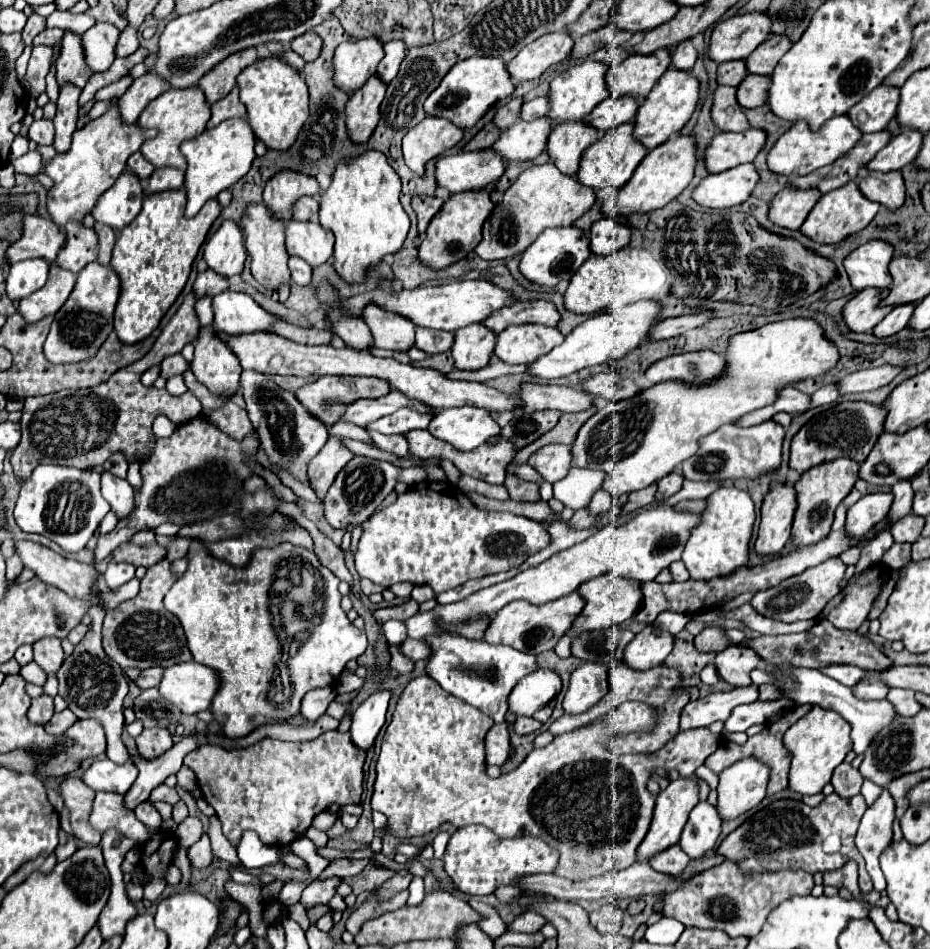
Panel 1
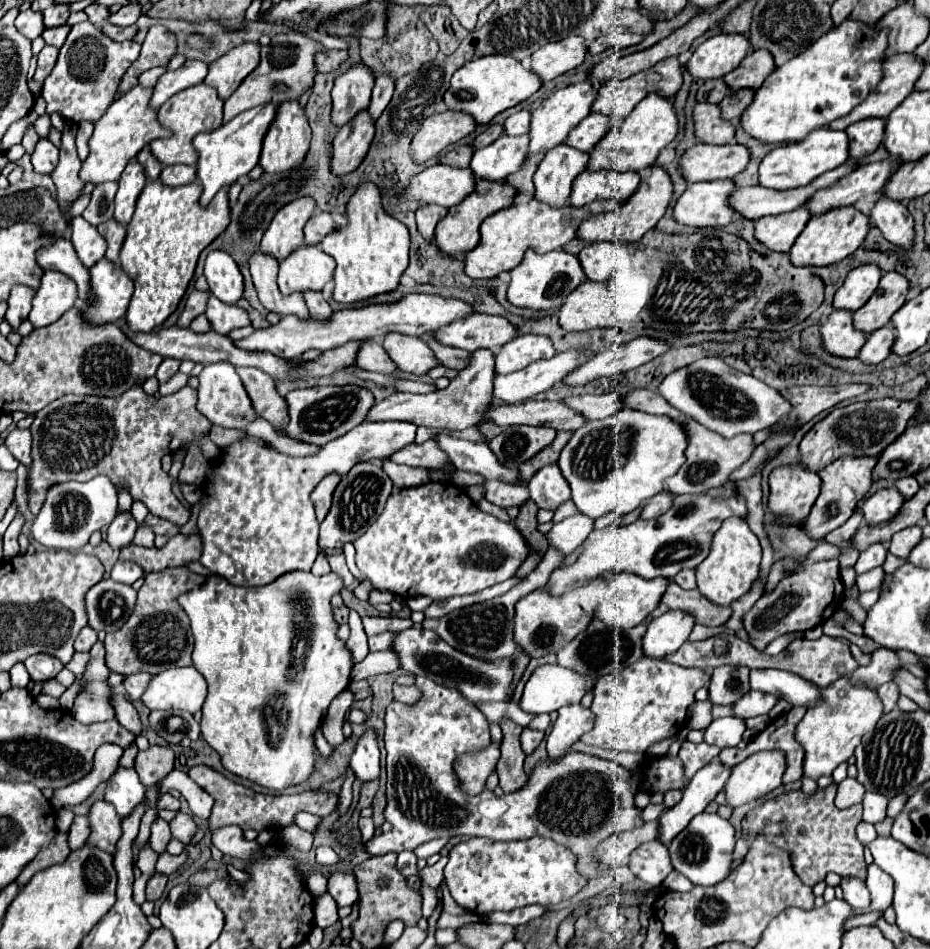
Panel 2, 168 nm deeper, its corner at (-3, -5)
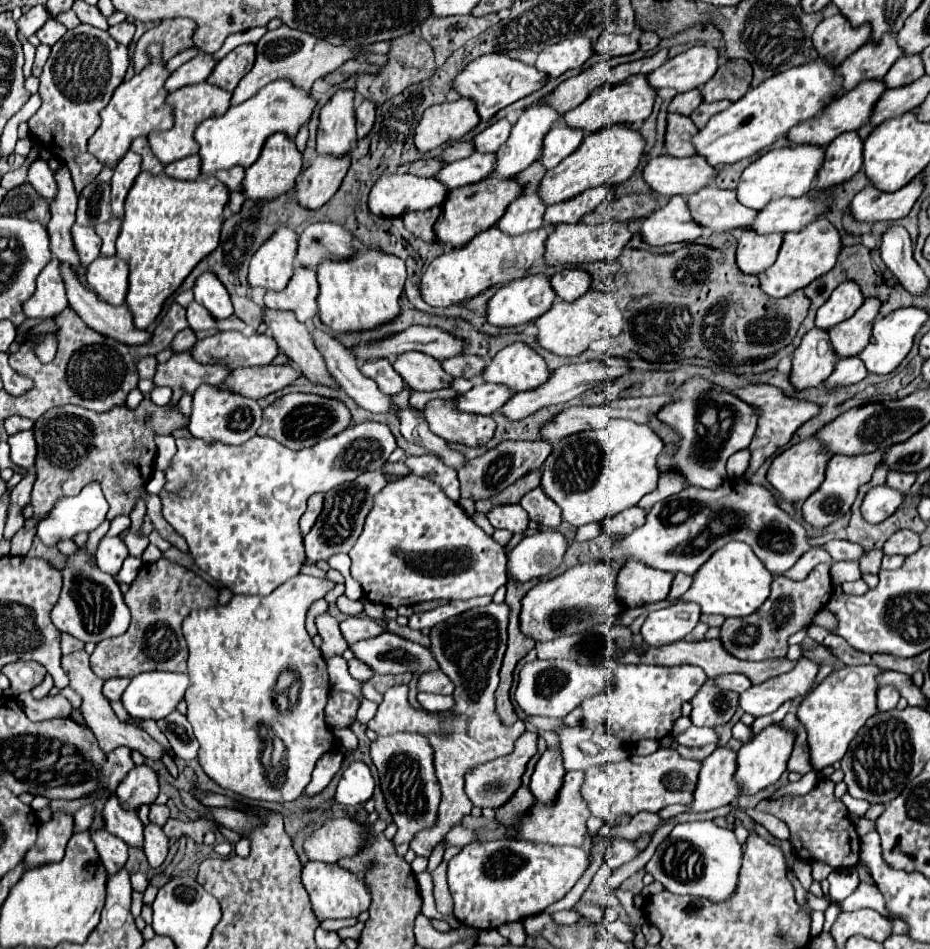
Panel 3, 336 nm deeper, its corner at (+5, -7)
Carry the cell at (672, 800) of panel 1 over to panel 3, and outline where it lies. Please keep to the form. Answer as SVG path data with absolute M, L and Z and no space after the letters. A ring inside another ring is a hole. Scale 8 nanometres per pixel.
M718 747L710 757L704 759L694 801L688 805L688 809L692 813L704 813L734 803L734 799L740 795L740 785L734 779L734 773L736 753L730 747Z

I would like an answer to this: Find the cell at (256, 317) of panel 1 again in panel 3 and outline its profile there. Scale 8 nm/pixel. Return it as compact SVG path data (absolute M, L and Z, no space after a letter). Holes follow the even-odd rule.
M192 301L186 307L186 319L188 319L188 327L192 331L202 331L202 329L216 327L216 321L210 317L210 313L206 313L206 309L202 309L202 305L198 305L196 301Z

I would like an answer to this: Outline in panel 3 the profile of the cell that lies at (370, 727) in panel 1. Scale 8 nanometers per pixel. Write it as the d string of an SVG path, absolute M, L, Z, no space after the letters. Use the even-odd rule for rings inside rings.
M354 761L344 771L338 783L334 803L360 805L372 797L372 791L374 791L374 779L370 775L370 769L362 761Z

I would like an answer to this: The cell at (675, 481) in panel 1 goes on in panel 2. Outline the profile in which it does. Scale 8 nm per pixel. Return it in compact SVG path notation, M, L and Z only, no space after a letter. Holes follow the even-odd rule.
M662 491L662 493L654 495L654 497L650 497L646 501L646 507L642 509L642 517L650 519L650 517L658 517L658 515L666 513L672 507L672 499L674 499L674 495L668 493L668 491Z

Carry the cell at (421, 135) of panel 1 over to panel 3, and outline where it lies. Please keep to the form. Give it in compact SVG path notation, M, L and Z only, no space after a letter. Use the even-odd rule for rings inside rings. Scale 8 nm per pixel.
M462 97L454 103L432 105L424 111L416 127L414 143L422 153L426 153L438 145L458 141L478 123L480 123L480 115L472 99Z

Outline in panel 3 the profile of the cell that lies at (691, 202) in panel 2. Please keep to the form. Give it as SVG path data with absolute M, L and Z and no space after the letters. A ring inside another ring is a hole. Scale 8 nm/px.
M680 195L670 197L670 201L644 219L640 237L654 247L662 247L668 243L684 243L694 241L702 235L702 227L690 221L690 213L686 209L686 199Z

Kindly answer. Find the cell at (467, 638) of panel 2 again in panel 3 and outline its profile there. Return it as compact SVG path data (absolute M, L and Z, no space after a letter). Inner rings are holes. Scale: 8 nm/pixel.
M490 603L486 607L470 609L442 625L436 625L430 633L434 657L454 683L454 707L450 709L450 719L440 719L436 713L414 711L408 703L408 685L396 685L384 693L384 701L378 707L376 717L368 723L368 729L378 735L390 733L420 733L434 749L434 769L440 783L442 799L438 805L438 819L432 827L422 829L410 841L410 849L420 857L430 857L434 847L444 839L444 835L460 825L462 817L472 811L470 799L464 793L464 775L468 769L492 761L496 757L508 755L514 749L516 739L526 731L522 721L514 725L504 725L494 709L490 709L490 691L498 687L498 671L506 651L506 627L508 627L508 605Z

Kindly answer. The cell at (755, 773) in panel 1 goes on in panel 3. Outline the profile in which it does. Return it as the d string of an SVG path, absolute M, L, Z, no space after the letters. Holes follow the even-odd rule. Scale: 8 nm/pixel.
M772 723L764 727L756 737L752 737L748 743L744 743L738 751L738 769L736 769L736 781L742 787L742 793L758 793L764 787L776 783L780 775L786 771L786 763L792 753L796 733L784 729L780 723Z

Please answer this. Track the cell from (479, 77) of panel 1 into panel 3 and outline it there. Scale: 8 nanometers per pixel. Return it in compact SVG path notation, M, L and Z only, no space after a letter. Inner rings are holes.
M492 53L492 55L482 55L478 59L474 59L454 81L454 89L462 95L462 97L470 97L476 101L476 109L480 113L482 121L490 121L500 109L504 109L506 105L542 89L546 85L548 77L544 73L540 73L536 67L524 65L518 59L510 59L502 53Z

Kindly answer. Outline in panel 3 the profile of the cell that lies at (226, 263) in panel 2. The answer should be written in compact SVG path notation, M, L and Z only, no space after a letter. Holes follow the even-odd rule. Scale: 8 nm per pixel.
M204 273L204 277L198 277L194 285L194 299L196 303L204 305L216 321L222 321L232 315L230 295L226 287L218 281L218 277L214 277L212 273Z

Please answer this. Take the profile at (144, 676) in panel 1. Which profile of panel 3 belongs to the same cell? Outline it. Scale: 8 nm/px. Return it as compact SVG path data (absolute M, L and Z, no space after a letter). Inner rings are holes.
M108 679L108 681L104 683L102 693L104 693L104 697L106 697L108 701L118 701L118 699L122 697L122 691L126 689L128 683L130 683L128 679Z

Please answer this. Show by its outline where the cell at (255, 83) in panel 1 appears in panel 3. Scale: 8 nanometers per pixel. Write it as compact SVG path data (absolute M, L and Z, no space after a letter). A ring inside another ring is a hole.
M276 133L268 137L258 161L246 169L246 177L242 181L242 193L252 201L272 201L284 193L288 193L296 185L296 177L302 173L302 155L296 149L294 141L290 141L284 133Z

